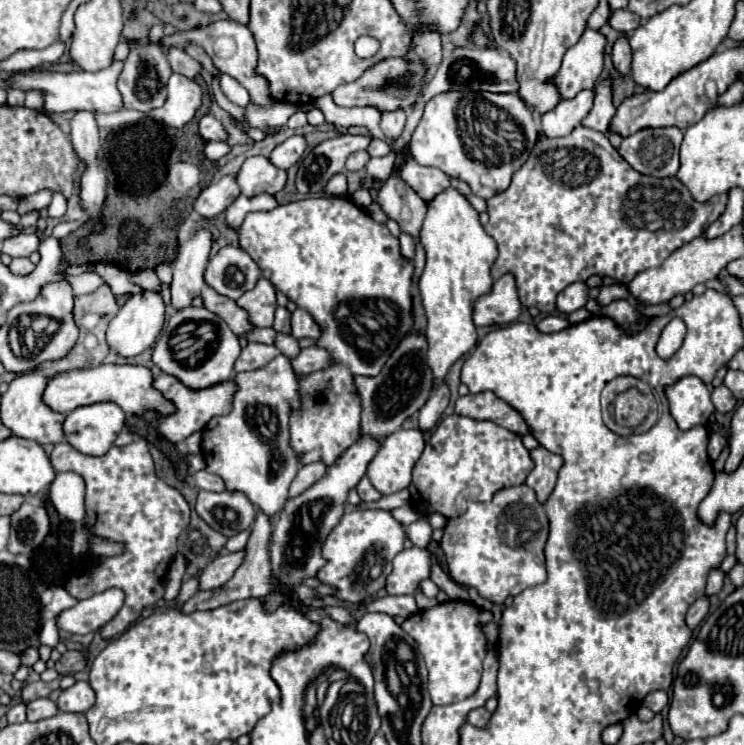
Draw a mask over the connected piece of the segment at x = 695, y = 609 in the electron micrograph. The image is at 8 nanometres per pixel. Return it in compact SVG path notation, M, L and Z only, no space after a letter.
M700 596L690 608L688 608L688 614L686 614L686 624L690 628L696 628L708 614L708 608L710 608L710 598L708 596Z

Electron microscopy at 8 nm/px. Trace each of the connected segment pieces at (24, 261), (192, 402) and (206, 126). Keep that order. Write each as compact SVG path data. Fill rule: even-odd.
M12 258L10 270L12 270L14 274L30 274L30 272L34 270L34 264L32 264L28 258Z
M160 374L154 380L154 388L158 388L178 408L178 412L172 416L150 414L150 418L156 420L160 432L170 442L176 444L176 442L182 442L184 438L188 438L190 434L194 434L196 430L202 430L212 418L216 418L220 414L228 414L228 410L232 410L232 398L236 394L236 380L230 378L228 382L220 382L220 386L208 386L208 390L188 390L188 386L184 386L178 378L172 378L172 374Z
M206 114L202 120L200 120L200 136L204 140L216 140L216 142L226 142L228 138L228 132L226 128L222 126L220 120L216 120L212 114Z

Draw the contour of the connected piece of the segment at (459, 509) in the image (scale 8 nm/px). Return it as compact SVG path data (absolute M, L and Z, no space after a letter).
M460 414L446 416L430 434L426 448L412 468L412 482L408 486L410 504L424 512L438 512L444 518L456 518L464 512L466 502L488 502L496 492L512 486L524 484L528 472L532 470L530 450L522 444L518 434L496 426L496 422L476 422L474 418L464 418Z

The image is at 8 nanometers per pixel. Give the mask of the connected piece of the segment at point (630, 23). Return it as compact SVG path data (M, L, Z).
M614 10L612 18L610 18L610 26L622 34L630 34L636 30L636 26L640 26L640 16L636 16L634 12L630 10Z

